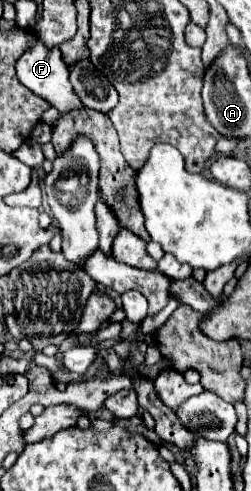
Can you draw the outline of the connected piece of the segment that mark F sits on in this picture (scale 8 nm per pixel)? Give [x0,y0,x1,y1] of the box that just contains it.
[16,41,82,113]

